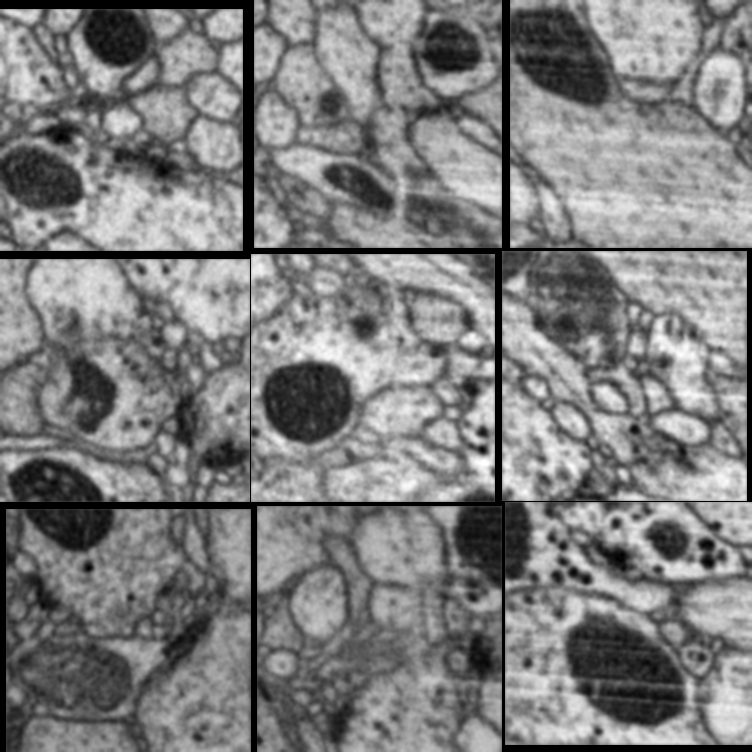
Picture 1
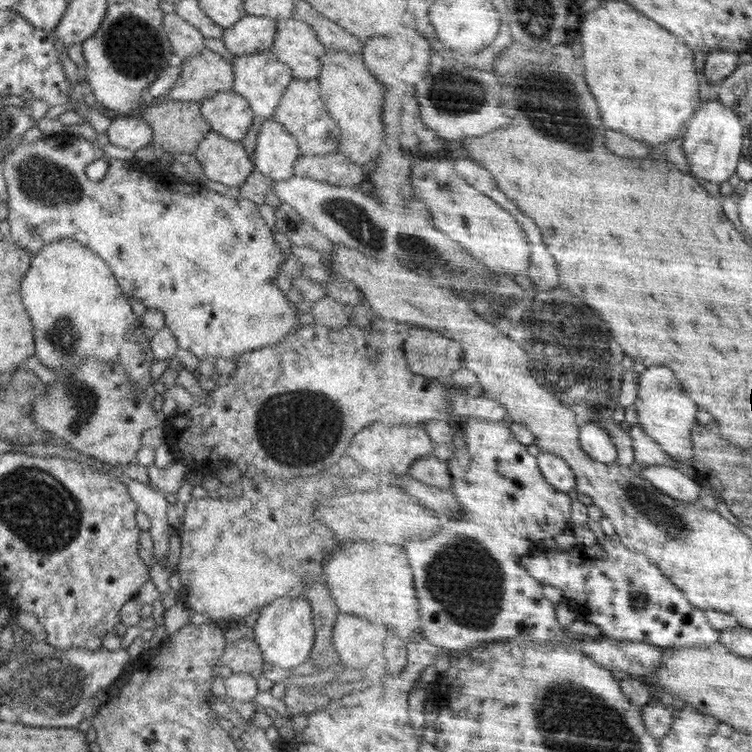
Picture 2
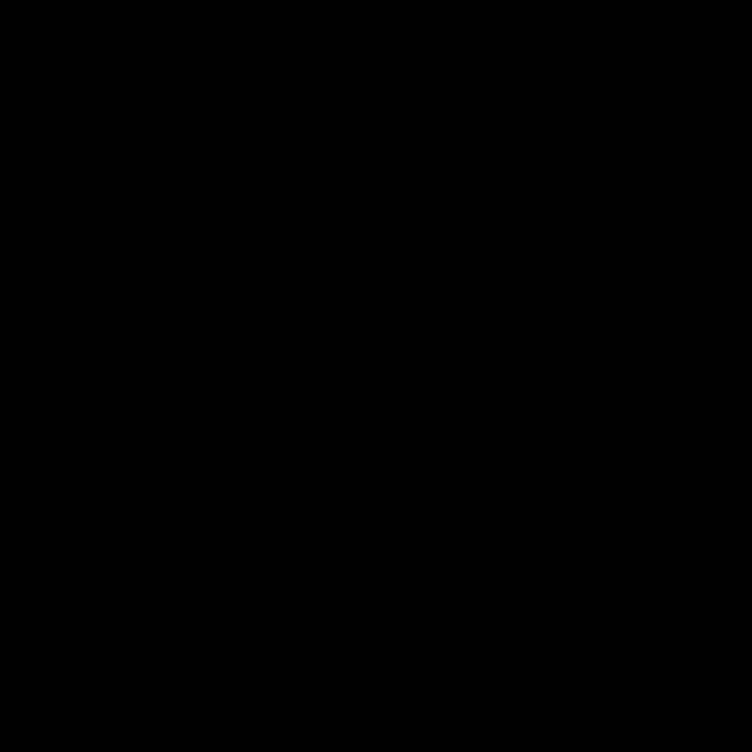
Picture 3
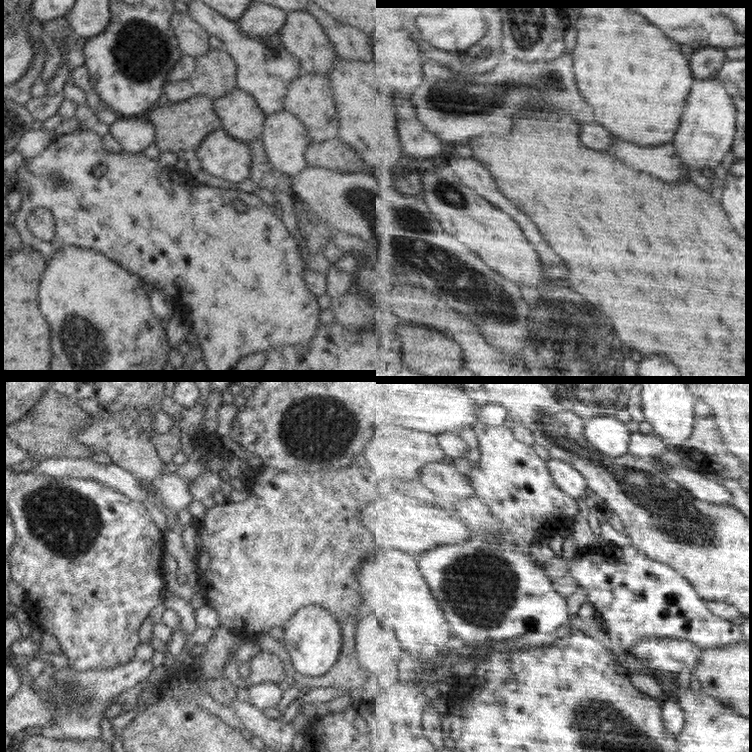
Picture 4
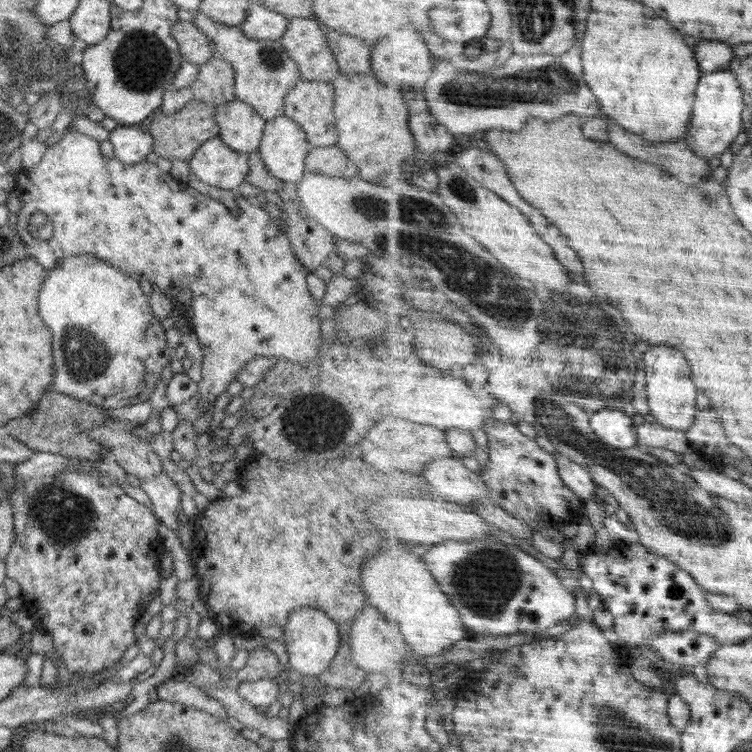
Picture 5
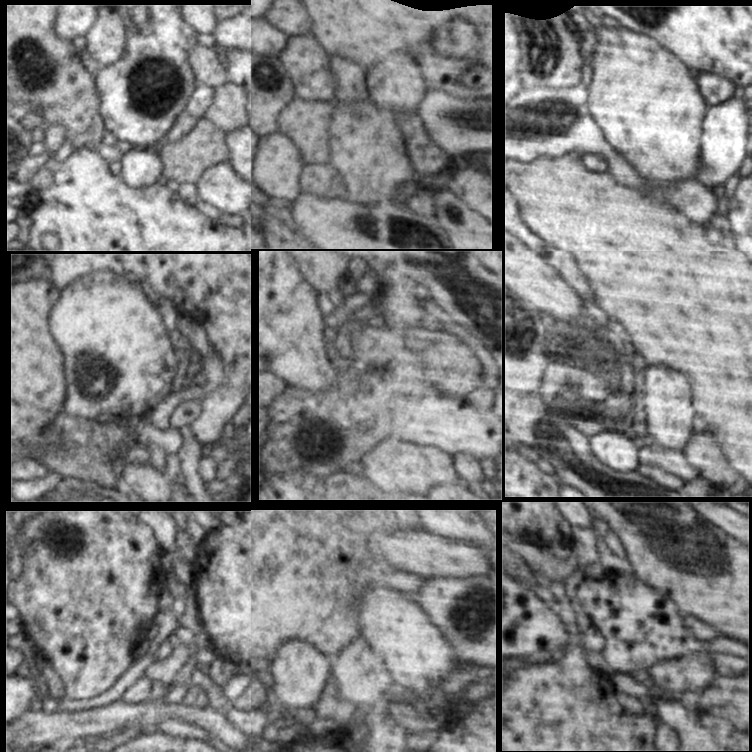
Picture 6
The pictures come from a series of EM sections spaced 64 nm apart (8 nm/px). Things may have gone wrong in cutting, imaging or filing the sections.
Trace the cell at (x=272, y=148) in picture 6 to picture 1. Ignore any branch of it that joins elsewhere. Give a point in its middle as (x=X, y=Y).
(x=276, y=125)

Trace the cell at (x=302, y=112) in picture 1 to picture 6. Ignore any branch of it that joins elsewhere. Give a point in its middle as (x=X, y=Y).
(x=306, y=122)

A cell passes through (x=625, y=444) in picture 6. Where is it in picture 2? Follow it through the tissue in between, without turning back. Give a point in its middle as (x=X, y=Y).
(x=597, y=442)

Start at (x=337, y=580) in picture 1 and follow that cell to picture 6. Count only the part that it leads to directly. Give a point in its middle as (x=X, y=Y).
(x=300, y=671)

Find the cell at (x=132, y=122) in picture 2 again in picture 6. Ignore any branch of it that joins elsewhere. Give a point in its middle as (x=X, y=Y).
(x=141, y=168)

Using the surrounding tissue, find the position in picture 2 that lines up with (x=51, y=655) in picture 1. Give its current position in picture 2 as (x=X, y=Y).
(x=10, y=659)

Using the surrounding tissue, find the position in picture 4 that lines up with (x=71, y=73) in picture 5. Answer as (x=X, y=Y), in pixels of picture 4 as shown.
(x=74, y=66)

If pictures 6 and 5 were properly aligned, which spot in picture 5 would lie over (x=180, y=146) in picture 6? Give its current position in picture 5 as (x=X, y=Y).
(x=172, y=124)

